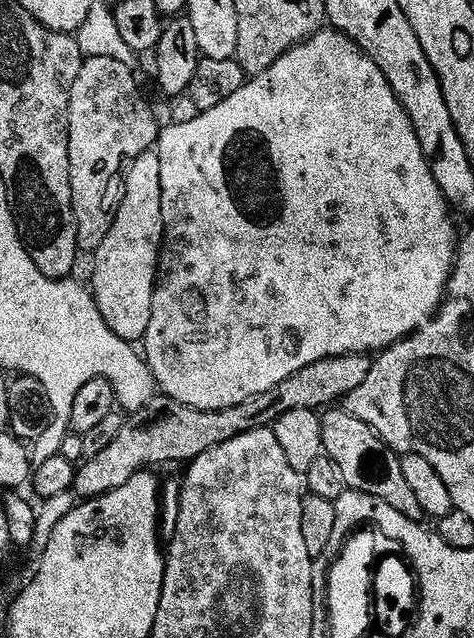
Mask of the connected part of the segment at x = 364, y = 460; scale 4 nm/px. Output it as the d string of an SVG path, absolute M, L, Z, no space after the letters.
M329 409L324 412L321 428L325 446L324 454L328 455L331 461L335 461L335 465L339 465L348 490L367 493L371 497L391 505L391 509L399 509L399 513L403 513L403 517L411 517L418 521L426 518L426 513L419 505L415 492L407 485L407 480L403 477L401 456L392 451L373 432L371 425L359 421L359 417L355 417L350 411Z

